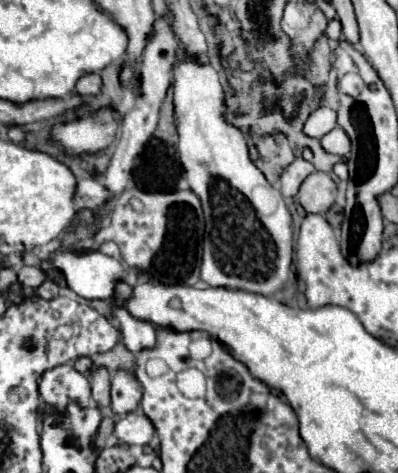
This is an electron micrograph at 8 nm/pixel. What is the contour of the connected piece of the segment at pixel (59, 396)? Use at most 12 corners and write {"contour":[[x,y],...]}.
{"contour":[[72,364],[44,372],[40,398],[66,412],[90,404],[90,380]]}

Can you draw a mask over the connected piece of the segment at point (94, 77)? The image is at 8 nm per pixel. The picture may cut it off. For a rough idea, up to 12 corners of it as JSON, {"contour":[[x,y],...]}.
{"contour":[[98,72],[84,74],[76,82],[80,96],[98,94],[102,86]]}

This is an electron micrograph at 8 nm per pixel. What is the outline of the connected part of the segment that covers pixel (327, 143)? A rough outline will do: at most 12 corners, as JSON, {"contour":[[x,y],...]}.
{"contour":[[342,128],[320,138],[328,154],[346,156],[350,140]]}

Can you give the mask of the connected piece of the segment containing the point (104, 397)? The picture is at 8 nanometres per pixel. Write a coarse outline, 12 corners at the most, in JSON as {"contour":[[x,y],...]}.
{"contour":[[92,368],[92,400],[98,408],[110,406],[110,374]]}

